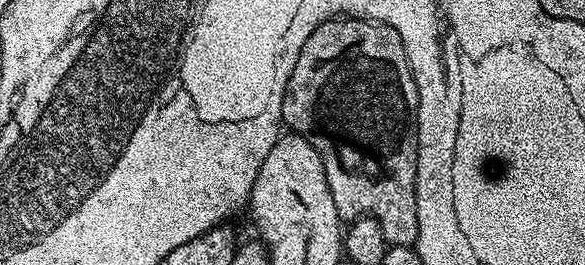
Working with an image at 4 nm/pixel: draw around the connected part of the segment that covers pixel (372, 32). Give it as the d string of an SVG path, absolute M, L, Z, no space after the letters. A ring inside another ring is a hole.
M341 16L332 18L321 24L302 44L302 52L298 52L298 60L290 80L286 84L286 92L282 100L280 113L283 125L291 133L301 134L308 138L310 144L322 156L322 168L326 176L326 184L330 188L330 196L334 196L334 208L338 208L338 216L342 220L355 220L367 216L382 224L382 236L389 246L415 247L418 240L418 208L416 207L416 161L418 160L418 144L416 143L416 113L418 112L418 88L414 84L412 69L404 51L402 40L394 28L378 22L370 22L366 18Z

